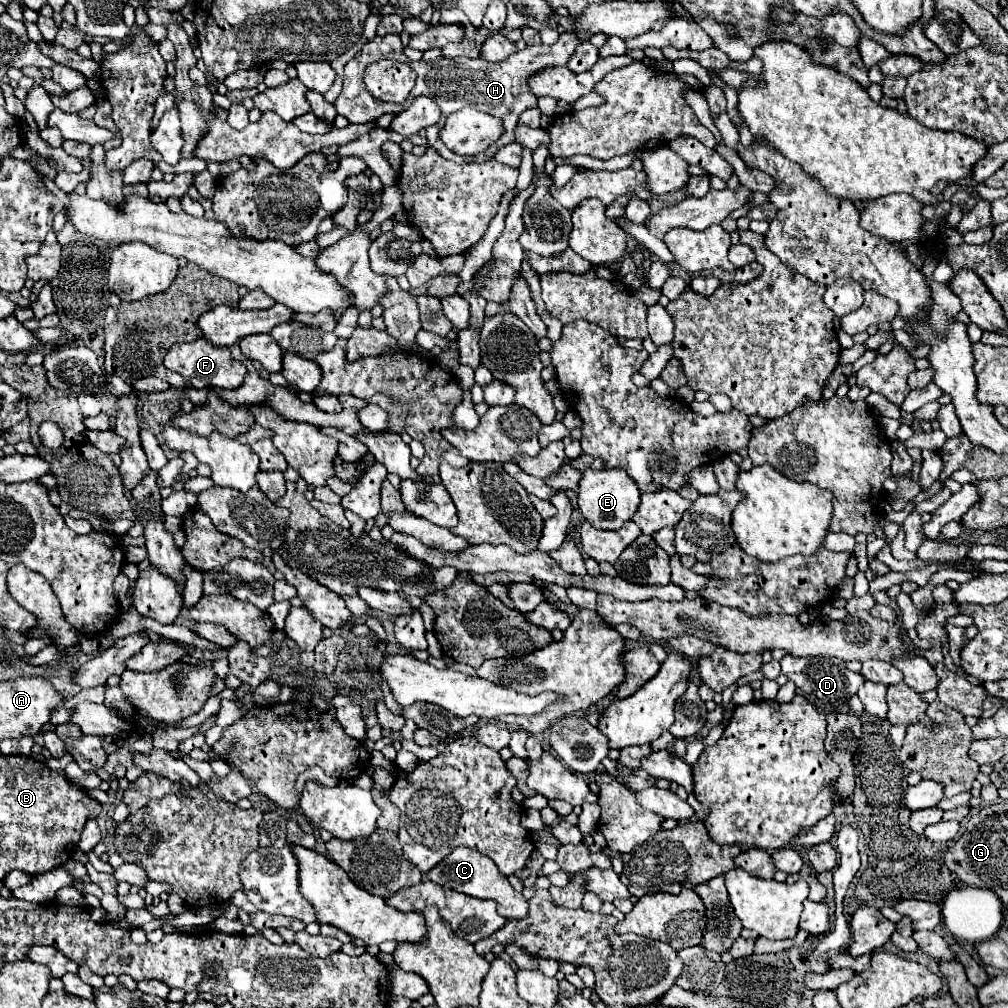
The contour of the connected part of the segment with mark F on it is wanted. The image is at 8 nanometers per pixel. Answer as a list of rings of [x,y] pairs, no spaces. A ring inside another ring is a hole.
[[[197,339],[191,343],[177,343],[169,349],[169,353],[165,355],[163,365],[175,373],[181,373],[185,377],[185,381],[193,387],[193,389],[203,389],[203,387],[221,387],[221,389],[237,389],[245,375],[247,369],[243,363],[235,361],[229,347],[217,347],[207,339]]]

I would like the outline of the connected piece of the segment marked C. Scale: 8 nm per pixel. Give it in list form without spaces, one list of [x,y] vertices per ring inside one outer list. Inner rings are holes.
[[[457,847],[453,849],[443,861],[439,861],[427,875],[429,881],[443,885],[447,889],[477,897],[477,899],[491,899],[497,903],[497,913],[507,917],[507,919],[523,919],[529,911],[529,905],[525,901],[525,897],[521,893],[517,893],[507,877],[497,869],[497,865],[483,853],[475,851],[475,849],[467,849],[467,847]]]

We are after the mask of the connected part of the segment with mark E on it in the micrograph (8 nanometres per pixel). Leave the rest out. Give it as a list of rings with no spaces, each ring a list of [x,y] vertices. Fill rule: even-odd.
[[[587,469],[579,483],[579,511],[597,529],[619,529],[639,507],[639,487],[623,469]]]

